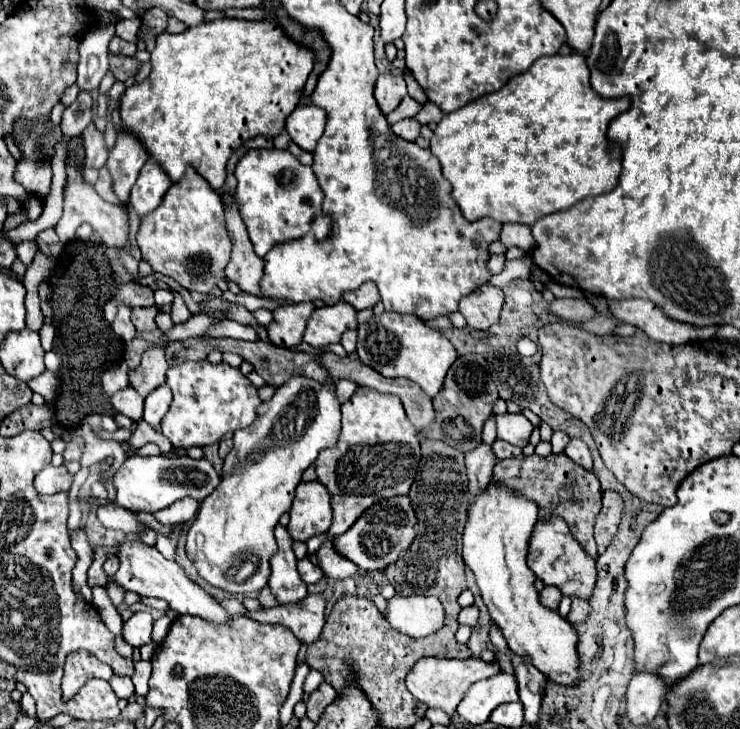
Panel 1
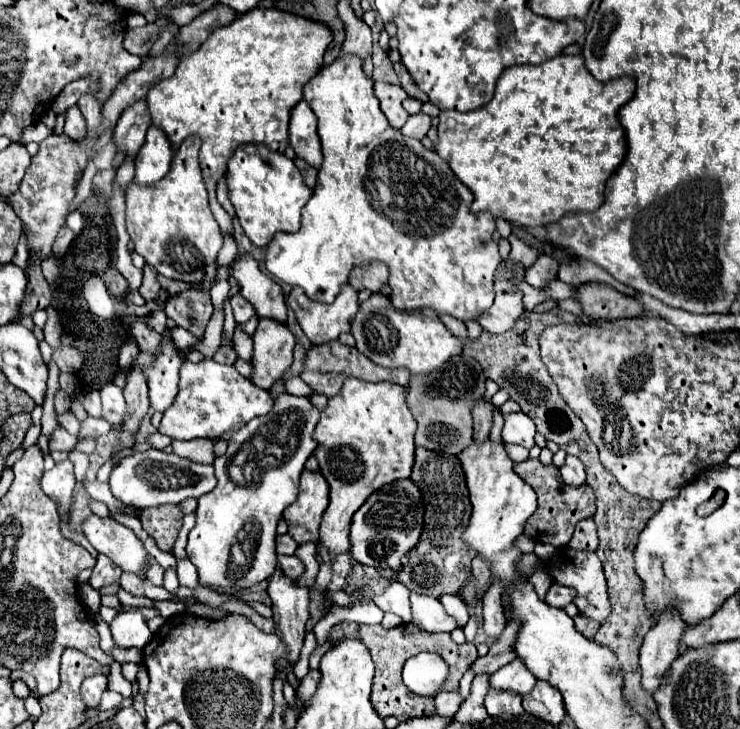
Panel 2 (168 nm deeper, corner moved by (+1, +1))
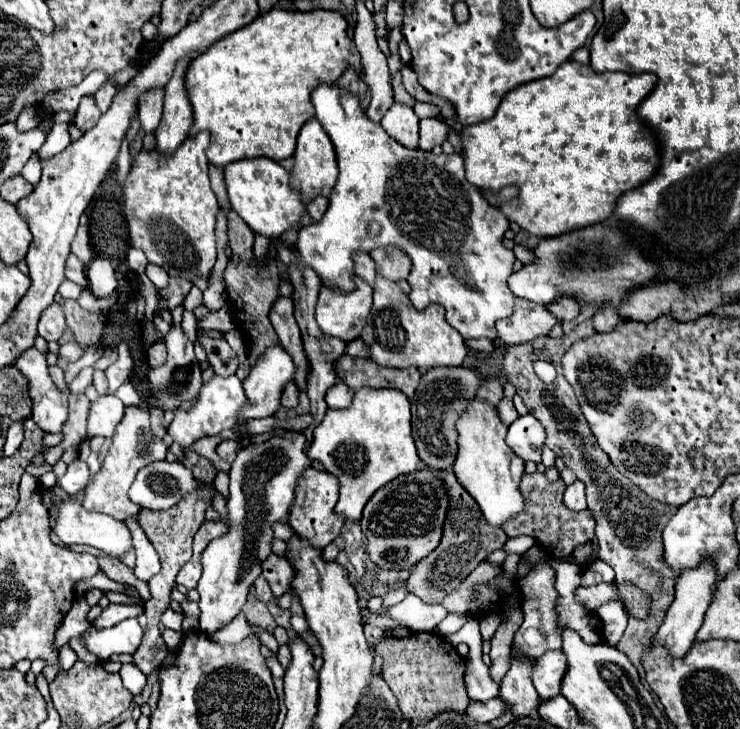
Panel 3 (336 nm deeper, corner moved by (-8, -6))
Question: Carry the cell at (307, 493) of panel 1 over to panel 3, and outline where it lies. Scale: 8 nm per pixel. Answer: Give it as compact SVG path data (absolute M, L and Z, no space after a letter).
M308 467L304 469L296 485L296 501L290 509L288 523L300 537L308 539L318 549L324 549L330 541L338 537L344 525L344 519L334 511L336 501L338 501L338 479L328 471L316 471L314 467Z

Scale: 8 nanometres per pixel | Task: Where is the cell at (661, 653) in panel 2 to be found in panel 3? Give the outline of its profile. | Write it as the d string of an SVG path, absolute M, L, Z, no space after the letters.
M702 561L696 569L684 569L676 581L676 597L666 613L662 627L656 633L656 639L666 647L674 657L684 657L696 639L696 631L702 625L704 613L712 603L712 593L716 585L716 569L712 569L712 561Z

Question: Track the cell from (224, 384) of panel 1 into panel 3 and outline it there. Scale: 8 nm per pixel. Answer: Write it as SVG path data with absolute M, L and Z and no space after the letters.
M214 375L208 383L202 385L198 401L194 405L192 411L176 411L174 413L174 421L168 427L170 437L180 445L180 447L190 447L192 443L196 443L202 437L210 437L210 435L218 435L224 429L232 429L232 425L236 423L238 411L240 407L246 403L246 395L242 389L242 381L232 375L232 377L218 377Z

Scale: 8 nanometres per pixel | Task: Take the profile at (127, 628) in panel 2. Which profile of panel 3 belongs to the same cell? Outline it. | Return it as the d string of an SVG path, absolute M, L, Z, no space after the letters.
M124 619L110 629L88 629L82 633L84 645L100 659L108 659L114 653L134 653L142 641L142 627L138 619Z

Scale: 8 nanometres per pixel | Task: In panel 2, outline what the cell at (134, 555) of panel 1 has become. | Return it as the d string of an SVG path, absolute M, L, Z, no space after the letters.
M93 514L83 522L83 532L91 546L97 552L107 554L123 572L131 572L141 580L147 580L145 570L153 556L145 550L143 542L131 528L111 520L109 516L99 518Z

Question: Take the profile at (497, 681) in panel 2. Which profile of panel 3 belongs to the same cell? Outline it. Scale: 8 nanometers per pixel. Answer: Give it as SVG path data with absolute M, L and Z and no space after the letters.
M548 651L534 665L532 683L540 699L552 699L560 695L560 677L564 677L564 655L560 651Z

